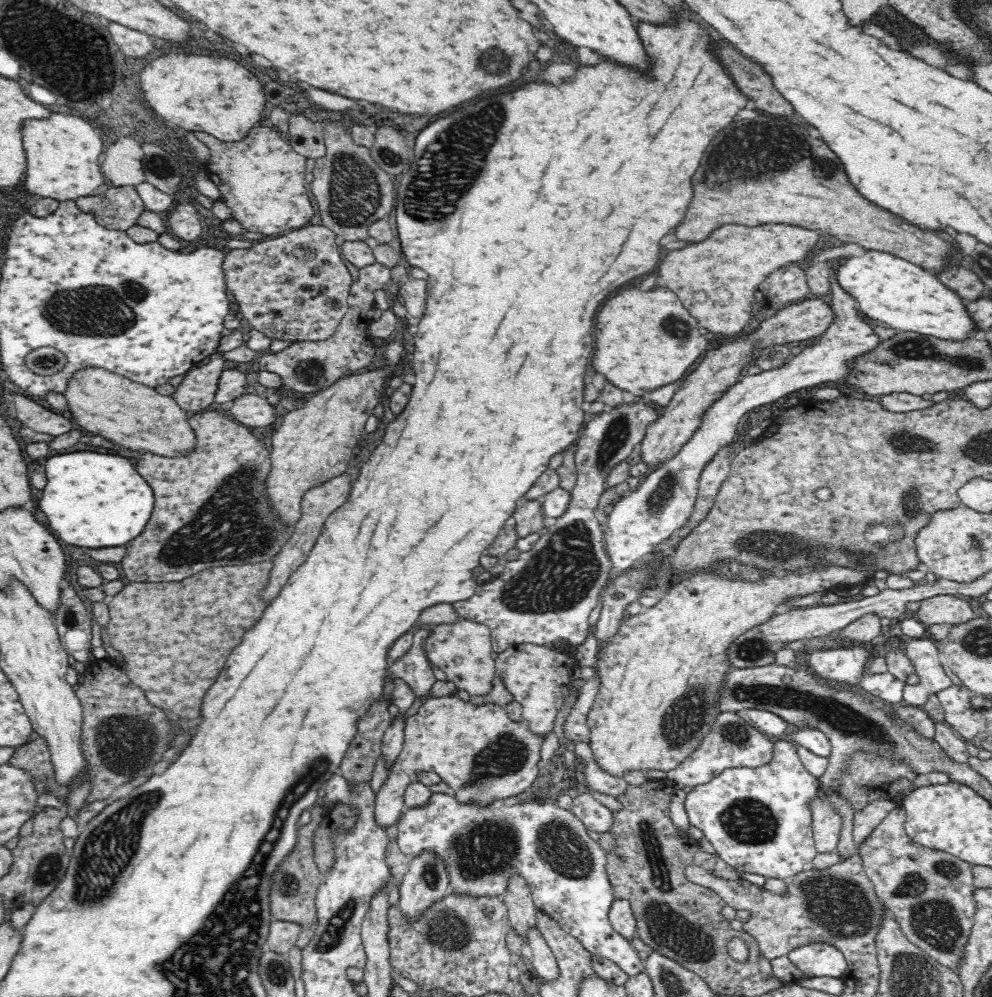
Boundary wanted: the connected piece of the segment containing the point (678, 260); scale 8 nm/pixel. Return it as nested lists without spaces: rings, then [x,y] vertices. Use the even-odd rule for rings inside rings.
[[[725,224],[714,230],[706,240],[698,244],[690,244],[682,250],[674,250],[660,262],[660,278],[658,286],[666,286],[678,294],[684,306],[692,312],[692,316],[710,332],[714,340],[734,340],[744,330],[752,317],[752,304],[756,302],[754,290],[768,276],[774,275],[784,265],[800,263],[804,265],[804,257],[814,250],[818,244],[819,233],[807,228],[788,224],[761,224],[755,227],[746,225]]]

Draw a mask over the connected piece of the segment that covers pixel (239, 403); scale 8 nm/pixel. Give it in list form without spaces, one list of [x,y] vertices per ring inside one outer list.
[[[248,389],[232,400],[227,415],[246,427],[260,427],[270,424],[272,419],[275,419],[275,413],[276,409],[272,411],[272,406],[262,394],[259,395]]]

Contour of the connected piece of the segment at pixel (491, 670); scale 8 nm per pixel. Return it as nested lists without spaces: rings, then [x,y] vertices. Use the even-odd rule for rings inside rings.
[[[459,617],[459,621],[454,624],[433,625],[431,628],[424,640],[424,651],[431,664],[439,667],[447,679],[456,683],[457,690],[464,689],[474,695],[487,693],[497,673],[492,659],[489,627]]]

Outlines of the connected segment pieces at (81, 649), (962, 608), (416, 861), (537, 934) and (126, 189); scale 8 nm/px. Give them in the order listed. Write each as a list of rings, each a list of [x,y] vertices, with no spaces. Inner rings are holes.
[[[62,585],[58,608],[53,620],[60,636],[61,645],[67,653],[86,668],[90,664],[89,644],[92,638],[92,624],[88,610],[78,594],[69,586]]]
[[[941,594],[921,600],[916,606],[918,621],[926,626],[947,623],[951,626],[974,617],[968,599],[959,595]]]
[[[432,849],[421,850],[411,857],[408,870],[401,879],[398,903],[410,919],[441,899],[451,888],[446,861]]]
[[[537,925],[530,927],[524,937],[526,946],[532,951],[531,961],[537,974],[548,981],[556,978],[558,976],[556,957]]]
[[[106,185],[95,195],[80,196],[74,202],[80,210],[92,215],[104,228],[125,232],[136,225],[136,219],[146,210],[134,185]]]

